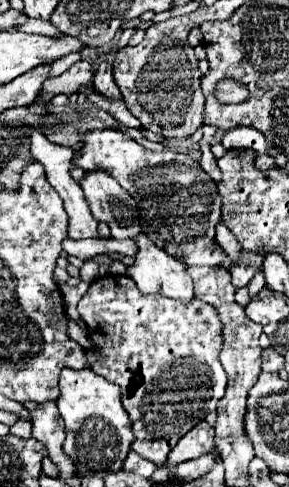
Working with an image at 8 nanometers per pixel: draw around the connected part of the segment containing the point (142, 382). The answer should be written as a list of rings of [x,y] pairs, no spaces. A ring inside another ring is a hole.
[[[110,274],[90,284],[88,292],[78,302],[78,314],[86,322],[94,344],[102,348],[102,358],[94,362],[92,370],[122,388],[124,410],[130,420],[134,420],[132,432],[136,440],[132,442],[132,450],[156,466],[164,466],[176,442],[208,412],[216,410],[216,402],[224,396],[226,372],[218,358],[222,348],[222,324],[216,308],[200,300],[180,302],[164,296],[144,296],[138,292],[132,278]],[[170,386],[184,386],[184,402],[168,402]]]

